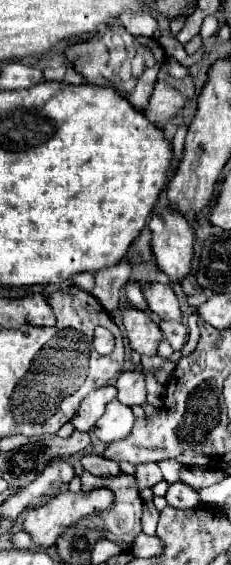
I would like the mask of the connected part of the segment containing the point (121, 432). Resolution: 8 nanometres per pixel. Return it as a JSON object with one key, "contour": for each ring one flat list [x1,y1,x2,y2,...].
{"contour":[[112,400,104,414,100,416,100,420,96,422,94,426,94,434,104,442,104,444,110,444,110,442,116,442,116,440,122,440,130,434,132,426,134,426,134,414,132,414,132,408,130,406,124,406,120,404,118,400]]}

